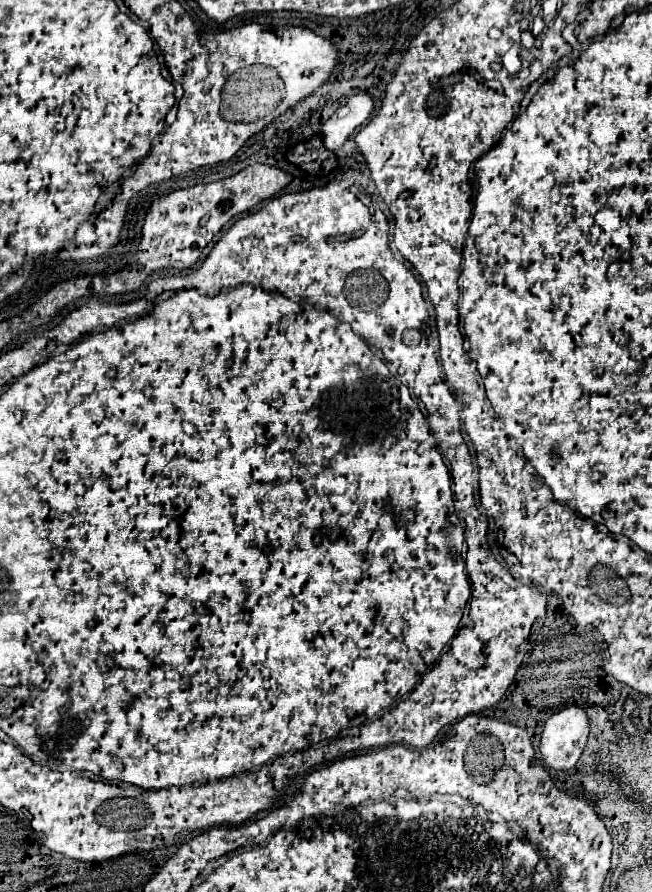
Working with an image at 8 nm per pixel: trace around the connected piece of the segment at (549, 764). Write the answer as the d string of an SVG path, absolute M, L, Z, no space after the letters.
M580 706L556 712L542 730L540 754L546 768L572 770L586 746L588 716Z

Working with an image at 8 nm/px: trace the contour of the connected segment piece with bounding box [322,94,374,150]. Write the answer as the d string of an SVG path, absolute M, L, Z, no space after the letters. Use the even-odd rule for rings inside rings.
M366 94L352 96L346 106L342 106L324 126L324 146L328 150L338 150L358 126L362 126L374 112L374 100Z

